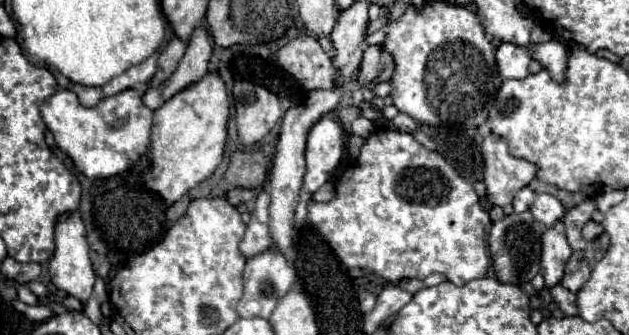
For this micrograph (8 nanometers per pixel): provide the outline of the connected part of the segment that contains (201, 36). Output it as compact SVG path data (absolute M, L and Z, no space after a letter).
M198 28L188 40L186 54L182 62L178 64L176 72L166 82L162 82L158 88L146 90L144 104L150 110L156 110L158 106L162 106L162 102L166 102L166 98L172 98L174 94L178 94L178 90L186 90L190 82L198 82L198 78L206 74L210 54L212 54L212 46L208 42L208 32L204 28Z

